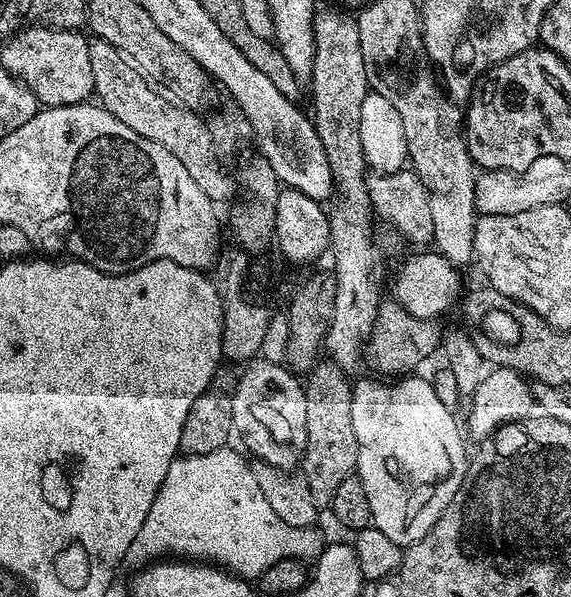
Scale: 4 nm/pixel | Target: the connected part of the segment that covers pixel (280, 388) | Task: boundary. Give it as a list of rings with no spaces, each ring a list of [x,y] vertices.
[[[261,357],[255,358],[238,376],[238,388],[234,394],[234,400],[230,403],[230,412],[234,414],[234,425],[237,434],[242,434],[246,438],[246,443],[250,446],[250,451],[261,462],[265,463],[268,467],[277,467],[280,471],[289,472],[291,469],[297,468],[302,462],[302,454],[306,452],[306,389],[300,382],[299,376],[295,375],[293,371],[287,369],[282,363],[273,363]]]

